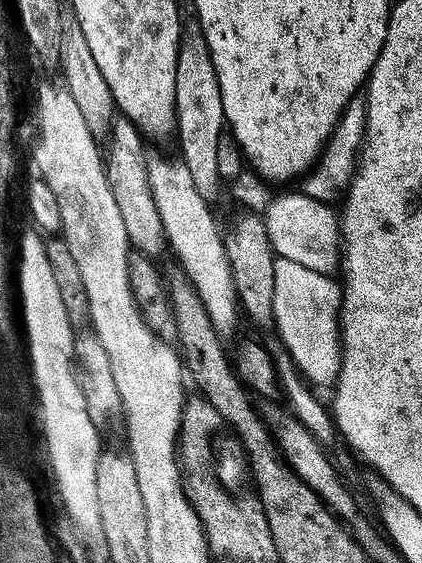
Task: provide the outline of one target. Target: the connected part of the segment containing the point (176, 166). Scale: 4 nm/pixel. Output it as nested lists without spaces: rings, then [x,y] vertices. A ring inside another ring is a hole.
[[[168,157],[147,158],[146,168],[150,191],[162,219],[167,244],[176,251],[180,259],[179,268],[183,269],[198,291],[210,323],[221,334],[227,335],[235,327],[236,320],[241,320],[242,310],[238,304],[230,263],[226,259],[222,229],[216,226],[216,221],[208,210],[209,202],[198,195],[190,173],[180,159],[171,161]]]

